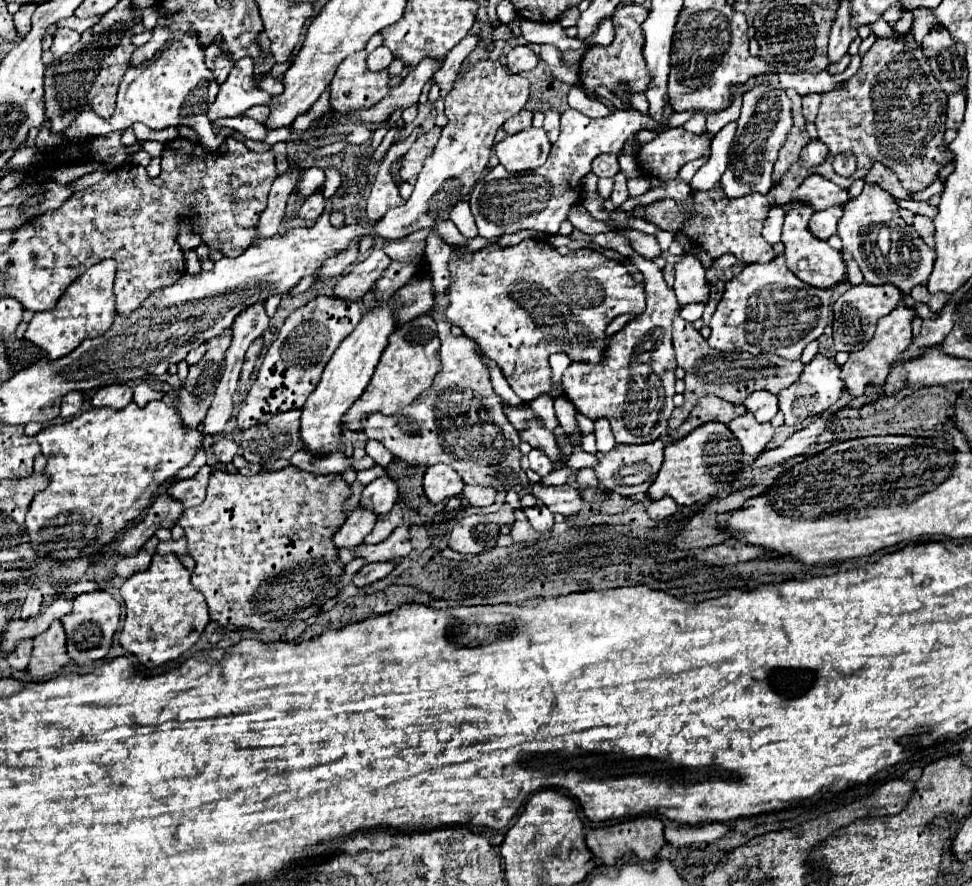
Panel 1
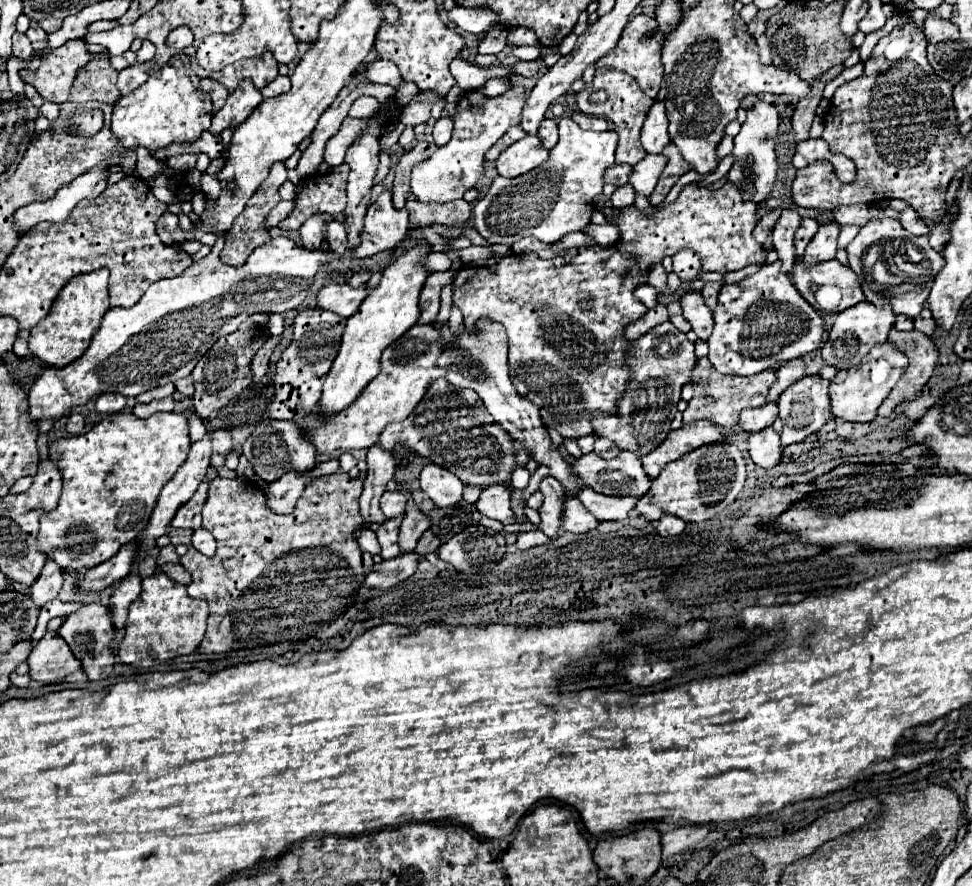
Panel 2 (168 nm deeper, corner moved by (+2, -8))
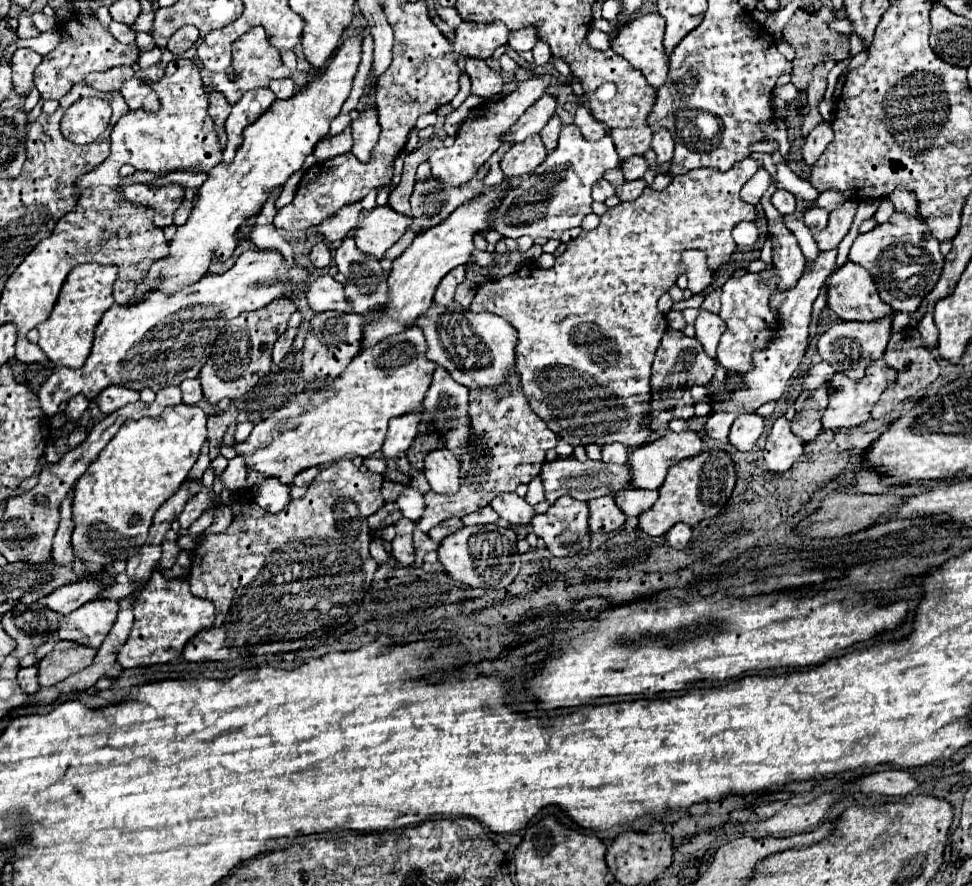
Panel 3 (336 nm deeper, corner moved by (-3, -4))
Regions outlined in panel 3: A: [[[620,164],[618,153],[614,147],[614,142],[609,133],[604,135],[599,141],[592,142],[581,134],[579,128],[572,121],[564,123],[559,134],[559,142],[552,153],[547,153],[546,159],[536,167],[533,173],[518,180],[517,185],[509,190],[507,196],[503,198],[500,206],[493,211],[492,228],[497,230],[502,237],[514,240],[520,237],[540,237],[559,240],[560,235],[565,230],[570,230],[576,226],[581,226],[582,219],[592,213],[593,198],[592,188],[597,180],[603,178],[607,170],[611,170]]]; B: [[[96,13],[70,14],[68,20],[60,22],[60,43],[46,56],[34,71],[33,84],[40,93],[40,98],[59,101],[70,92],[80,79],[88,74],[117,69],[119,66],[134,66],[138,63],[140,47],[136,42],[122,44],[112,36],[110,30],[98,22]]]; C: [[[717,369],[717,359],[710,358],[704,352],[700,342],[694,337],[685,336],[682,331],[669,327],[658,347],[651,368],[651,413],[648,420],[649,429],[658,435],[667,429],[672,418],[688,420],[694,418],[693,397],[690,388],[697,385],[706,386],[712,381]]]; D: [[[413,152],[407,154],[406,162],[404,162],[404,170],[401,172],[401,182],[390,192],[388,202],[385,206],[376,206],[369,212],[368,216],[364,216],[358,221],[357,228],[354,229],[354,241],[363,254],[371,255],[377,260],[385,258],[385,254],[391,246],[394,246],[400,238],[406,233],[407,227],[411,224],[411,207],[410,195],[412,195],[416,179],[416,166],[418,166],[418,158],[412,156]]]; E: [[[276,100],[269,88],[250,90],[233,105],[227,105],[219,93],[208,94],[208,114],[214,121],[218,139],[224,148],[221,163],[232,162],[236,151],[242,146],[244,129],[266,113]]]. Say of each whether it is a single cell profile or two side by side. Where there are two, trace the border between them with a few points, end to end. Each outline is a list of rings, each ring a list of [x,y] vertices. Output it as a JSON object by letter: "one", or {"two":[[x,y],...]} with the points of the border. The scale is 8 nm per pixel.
{"A":"one","B":"one","C":"one","D":{"two":[[387,204],[395,211],[410,217]]},"E":{"two":[[231,105],[230,112],[224,123],[226,135],[224,147]]}}

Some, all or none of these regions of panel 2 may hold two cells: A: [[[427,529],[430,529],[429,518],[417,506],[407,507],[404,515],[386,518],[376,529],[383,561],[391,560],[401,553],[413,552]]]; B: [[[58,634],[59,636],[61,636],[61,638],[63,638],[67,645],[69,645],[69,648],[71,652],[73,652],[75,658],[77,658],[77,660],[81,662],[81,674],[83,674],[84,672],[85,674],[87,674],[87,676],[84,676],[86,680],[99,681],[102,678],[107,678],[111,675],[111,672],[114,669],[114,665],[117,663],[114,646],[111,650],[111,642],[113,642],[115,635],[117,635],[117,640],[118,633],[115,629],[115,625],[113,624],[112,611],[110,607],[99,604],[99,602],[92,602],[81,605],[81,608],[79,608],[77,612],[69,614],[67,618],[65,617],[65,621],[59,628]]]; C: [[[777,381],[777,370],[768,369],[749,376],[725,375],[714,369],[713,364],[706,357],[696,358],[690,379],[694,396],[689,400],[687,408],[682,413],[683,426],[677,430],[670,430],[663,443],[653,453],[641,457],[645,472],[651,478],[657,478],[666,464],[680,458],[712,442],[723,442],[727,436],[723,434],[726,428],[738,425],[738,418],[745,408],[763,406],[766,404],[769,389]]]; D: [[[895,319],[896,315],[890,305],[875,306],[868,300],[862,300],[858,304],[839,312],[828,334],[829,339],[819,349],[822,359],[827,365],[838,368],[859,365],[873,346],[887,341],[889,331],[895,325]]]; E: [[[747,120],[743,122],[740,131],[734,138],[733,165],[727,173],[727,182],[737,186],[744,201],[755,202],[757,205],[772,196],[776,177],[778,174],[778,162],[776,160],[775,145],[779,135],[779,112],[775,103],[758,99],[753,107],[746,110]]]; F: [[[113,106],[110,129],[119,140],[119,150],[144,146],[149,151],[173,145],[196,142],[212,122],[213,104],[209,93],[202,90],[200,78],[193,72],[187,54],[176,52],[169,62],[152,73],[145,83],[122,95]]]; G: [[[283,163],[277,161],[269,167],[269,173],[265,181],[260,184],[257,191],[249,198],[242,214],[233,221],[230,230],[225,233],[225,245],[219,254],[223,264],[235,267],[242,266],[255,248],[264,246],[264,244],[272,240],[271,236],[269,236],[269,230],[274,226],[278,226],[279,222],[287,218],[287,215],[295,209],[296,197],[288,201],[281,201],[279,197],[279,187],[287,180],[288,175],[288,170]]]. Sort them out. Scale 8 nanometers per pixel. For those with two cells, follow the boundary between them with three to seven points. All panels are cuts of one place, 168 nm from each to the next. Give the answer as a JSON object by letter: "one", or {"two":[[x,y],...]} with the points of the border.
{"A":{"two":[[404,515],[398,527],[397,536],[397,545],[401,552]]},"B":"one","C":{"two":[[683,423],[706,418],[724,427]]},"D":"one","E":"one","F":"one","G":{"two":[[280,200],[268,212],[265,219],[265,226],[269,229]]}}

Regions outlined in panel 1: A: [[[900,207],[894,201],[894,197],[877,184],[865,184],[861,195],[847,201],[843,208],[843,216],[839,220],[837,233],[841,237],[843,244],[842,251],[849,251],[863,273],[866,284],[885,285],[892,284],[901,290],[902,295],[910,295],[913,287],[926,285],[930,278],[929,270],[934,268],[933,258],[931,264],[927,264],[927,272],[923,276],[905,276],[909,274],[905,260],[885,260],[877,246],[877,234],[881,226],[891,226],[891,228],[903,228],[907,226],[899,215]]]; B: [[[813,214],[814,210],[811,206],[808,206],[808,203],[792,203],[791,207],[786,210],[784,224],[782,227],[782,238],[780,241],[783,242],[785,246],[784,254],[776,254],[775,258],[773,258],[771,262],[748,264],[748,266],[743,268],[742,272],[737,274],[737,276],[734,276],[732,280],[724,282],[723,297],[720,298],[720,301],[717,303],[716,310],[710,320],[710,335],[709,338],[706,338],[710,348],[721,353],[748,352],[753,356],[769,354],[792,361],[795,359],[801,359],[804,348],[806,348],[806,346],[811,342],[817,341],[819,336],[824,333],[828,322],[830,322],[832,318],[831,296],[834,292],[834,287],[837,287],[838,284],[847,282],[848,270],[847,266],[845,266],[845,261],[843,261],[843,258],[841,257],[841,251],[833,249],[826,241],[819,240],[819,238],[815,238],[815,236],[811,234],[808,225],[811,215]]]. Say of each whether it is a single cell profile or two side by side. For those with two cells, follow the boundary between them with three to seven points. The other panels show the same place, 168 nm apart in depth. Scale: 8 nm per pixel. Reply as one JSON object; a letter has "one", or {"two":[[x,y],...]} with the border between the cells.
{"A":"one","B":{"two":[[784,254],[785,264],[800,279],[815,287],[833,288]]}}

